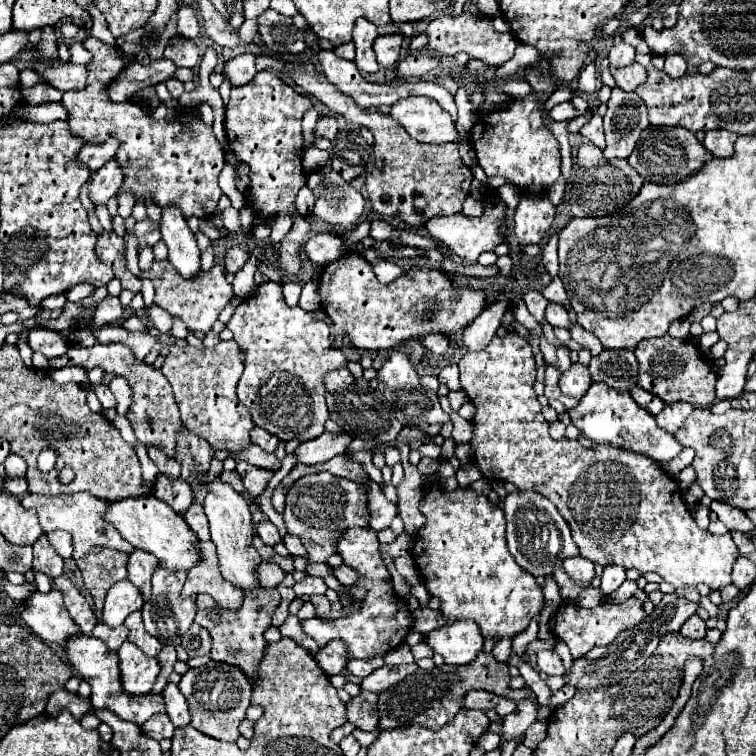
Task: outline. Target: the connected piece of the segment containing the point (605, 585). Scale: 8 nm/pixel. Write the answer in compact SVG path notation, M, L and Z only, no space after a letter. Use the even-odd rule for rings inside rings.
M610 564L610 566L604 566L600 588L604 594L612 594L624 580L626 580L626 570L622 566Z

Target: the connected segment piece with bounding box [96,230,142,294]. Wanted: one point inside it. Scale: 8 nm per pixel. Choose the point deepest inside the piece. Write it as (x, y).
(109, 247)

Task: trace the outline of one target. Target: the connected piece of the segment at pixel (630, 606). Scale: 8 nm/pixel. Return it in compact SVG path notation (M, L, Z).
M628 598L622 604L602 602L596 608L582 608L578 604L564 602L558 606L558 612L554 616L554 636L566 642L574 658L580 658L580 656L586 656L596 646L610 644L618 636L618 632L622 632L624 628L638 626L644 618L646 618L646 612L642 610L642 602L636 598Z

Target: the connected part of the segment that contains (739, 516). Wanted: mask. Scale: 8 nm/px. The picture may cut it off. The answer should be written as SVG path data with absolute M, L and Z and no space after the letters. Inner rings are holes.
M712 502L710 510L728 526L728 530L740 530L740 532L750 532L754 528L754 524L750 522L750 518L746 516L746 512L724 504L724 502Z

